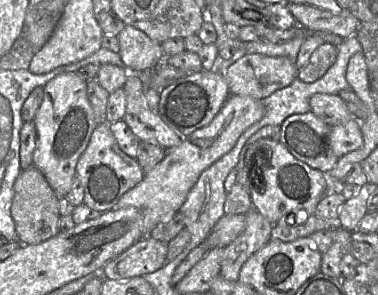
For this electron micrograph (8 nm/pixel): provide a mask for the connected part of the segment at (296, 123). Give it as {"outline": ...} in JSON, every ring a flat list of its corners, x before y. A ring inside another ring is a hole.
{"outline":[[312,112,293,114,281,123,279,142,297,160,327,174,338,160,330,147,329,130]]}

